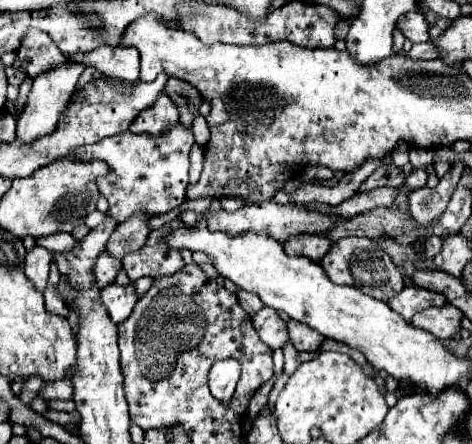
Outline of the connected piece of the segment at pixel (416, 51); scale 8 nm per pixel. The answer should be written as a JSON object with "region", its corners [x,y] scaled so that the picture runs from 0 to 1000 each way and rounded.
{"region":[[[913,92],[896,97],[896,101],[875,101],[871,115],[845,115],[845,124],[854,128],[871,128],[871,133],[922,133],[922,101],[913,101]]]}

